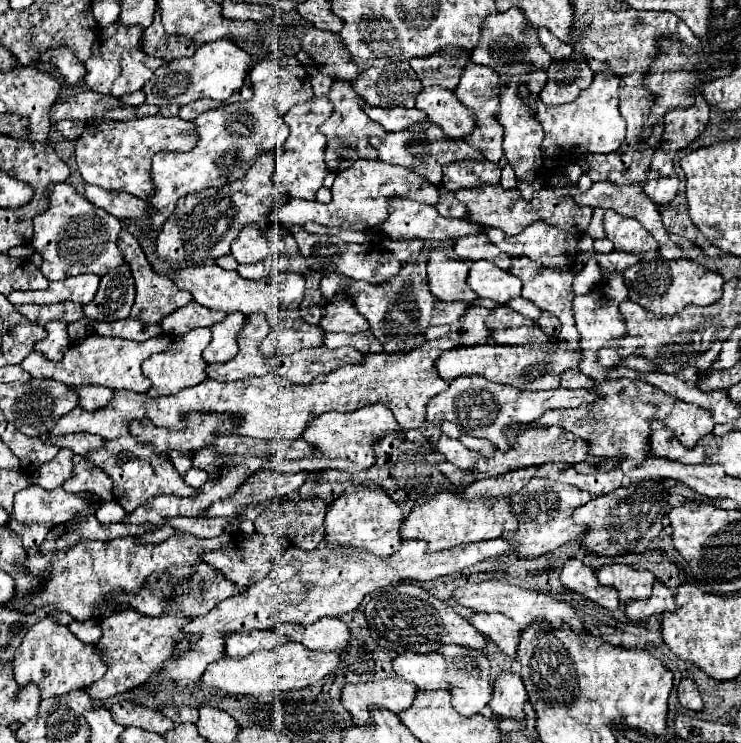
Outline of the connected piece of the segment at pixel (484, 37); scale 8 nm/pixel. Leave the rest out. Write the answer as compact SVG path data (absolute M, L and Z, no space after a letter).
M508 9L506 13L496 13L486 17L482 23L482 33L478 45L472 49L472 61L478 65L492 67L498 75L522 75L528 73L532 67L536 69L548 69L552 59L538 43L538 31L528 25L526 17L520 13L520 9Z

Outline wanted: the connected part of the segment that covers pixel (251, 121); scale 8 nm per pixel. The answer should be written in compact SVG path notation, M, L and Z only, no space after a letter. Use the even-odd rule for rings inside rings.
M264 55L256 65L252 65L248 77L254 89L250 101L224 105L220 109L206 111L196 117L194 123L200 141L192 151L154 155L152 179L156 191L148 199L148 203L154 207L154 213L150 213L142 221L122 221L126 227L150 225L154 229L160 229L166 223L166 217L170 217L170 213L176 209L176 201L180 197L208 187L222 187L226 183L236 181L238 177L244 177L250 165L254 165L254 161L264 151L272 151L286 141L290 129L284 123L284 115L288 113L290 107L306 103L308 99L314 97L306 69L298 63L296 57L284 55L280 59L274 59L270 55Z

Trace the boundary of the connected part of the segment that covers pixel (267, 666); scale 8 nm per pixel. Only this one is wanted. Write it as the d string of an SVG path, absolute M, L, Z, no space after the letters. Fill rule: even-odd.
M286 641L270 651L250 653L250 657L224 657L222 661L214 661L206 673L202 675L202 685L216 687L222 695L262 695L268 691L290 691L304 689L324 675L328 675L340 661L336 651L312 651L302 643Z

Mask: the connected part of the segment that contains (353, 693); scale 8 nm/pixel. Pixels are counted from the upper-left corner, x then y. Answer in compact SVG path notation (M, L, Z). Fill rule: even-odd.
M400 677L382 679L382 681L366 681L356 685L344 685L340 701L344 709L354 717L356 725L362 725L370 719L368 707L382 705L394 713L400 713L410 707L414 701L414 685L402 681Z

